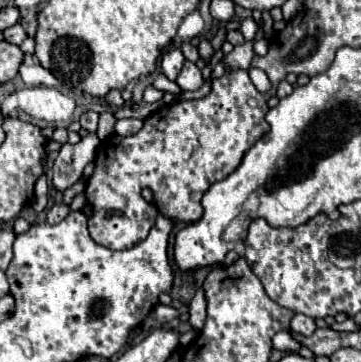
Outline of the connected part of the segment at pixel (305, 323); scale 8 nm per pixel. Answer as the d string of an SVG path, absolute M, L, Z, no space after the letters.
M295 315L295 317L291 319L291 331L293 331L293 333L299 333L299 335L309 337L309 335L313 335L315 329L317 329L317 327L315 327L315 321L313 321L311 317Z

